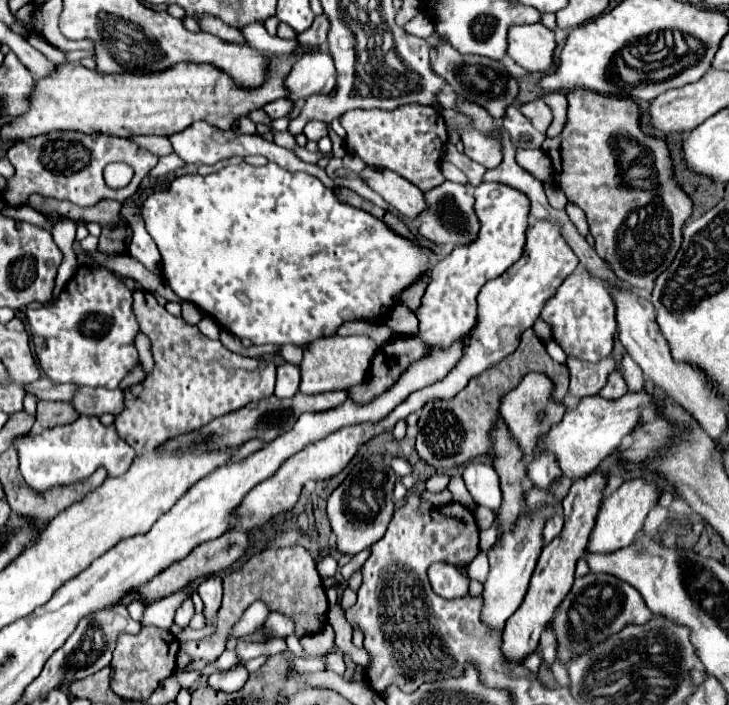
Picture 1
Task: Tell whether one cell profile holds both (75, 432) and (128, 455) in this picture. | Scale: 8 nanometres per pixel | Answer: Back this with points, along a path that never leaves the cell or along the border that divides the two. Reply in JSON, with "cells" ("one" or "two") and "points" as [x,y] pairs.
{"cells":"one","points":[[85,449],[126,449]]}

